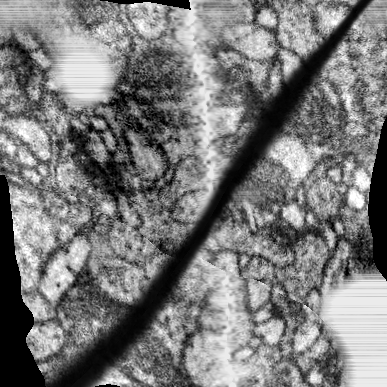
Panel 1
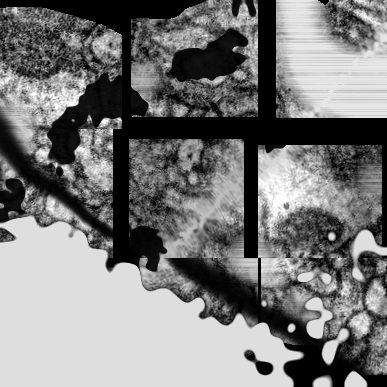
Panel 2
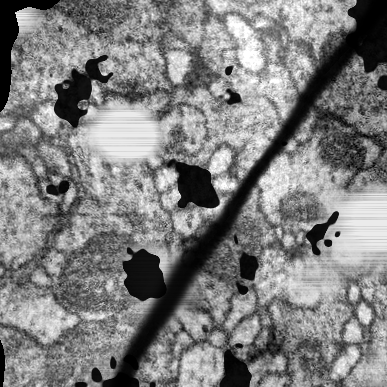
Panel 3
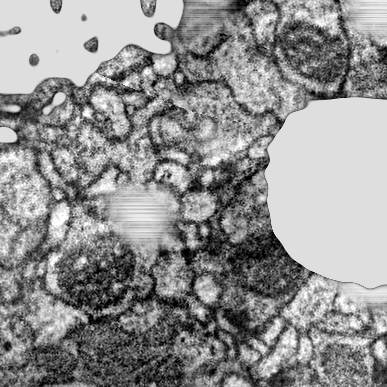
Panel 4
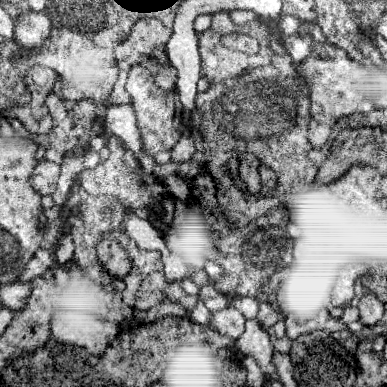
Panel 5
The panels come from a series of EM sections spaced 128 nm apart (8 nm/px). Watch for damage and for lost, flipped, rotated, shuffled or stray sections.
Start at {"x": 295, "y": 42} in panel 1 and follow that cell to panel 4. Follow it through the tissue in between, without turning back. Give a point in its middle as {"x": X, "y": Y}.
{"x": 310, "y": 49}

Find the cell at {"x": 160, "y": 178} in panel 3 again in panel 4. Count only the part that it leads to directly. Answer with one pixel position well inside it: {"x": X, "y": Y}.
{"x": 175, "y": 175}

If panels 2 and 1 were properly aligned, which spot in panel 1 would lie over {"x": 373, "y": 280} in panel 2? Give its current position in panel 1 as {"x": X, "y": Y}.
{"x": 329, "y": 259}

